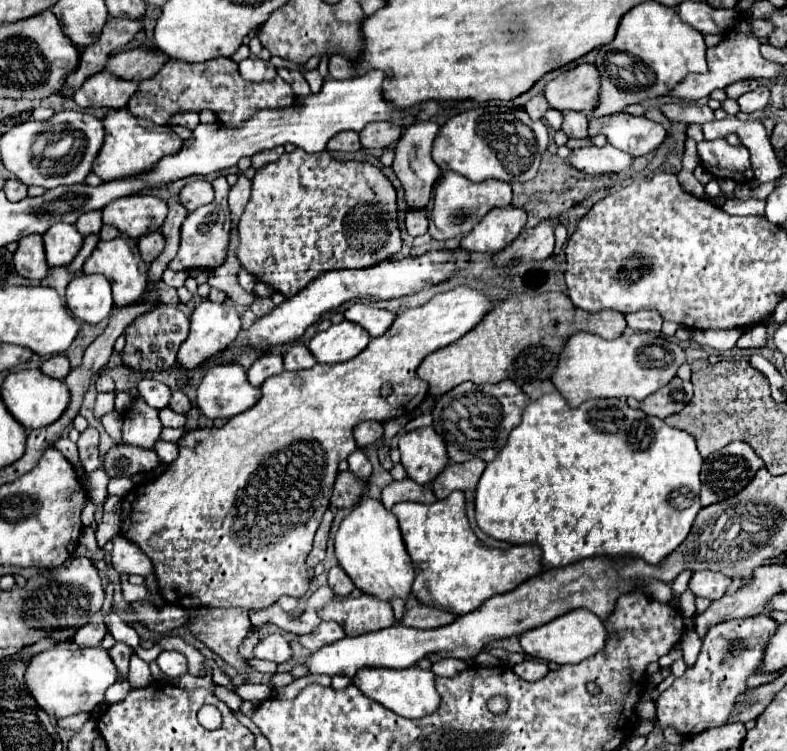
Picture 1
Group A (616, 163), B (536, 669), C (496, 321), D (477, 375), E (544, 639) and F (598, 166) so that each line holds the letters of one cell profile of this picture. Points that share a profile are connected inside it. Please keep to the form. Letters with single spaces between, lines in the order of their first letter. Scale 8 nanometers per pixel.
A F
B
C D
E

